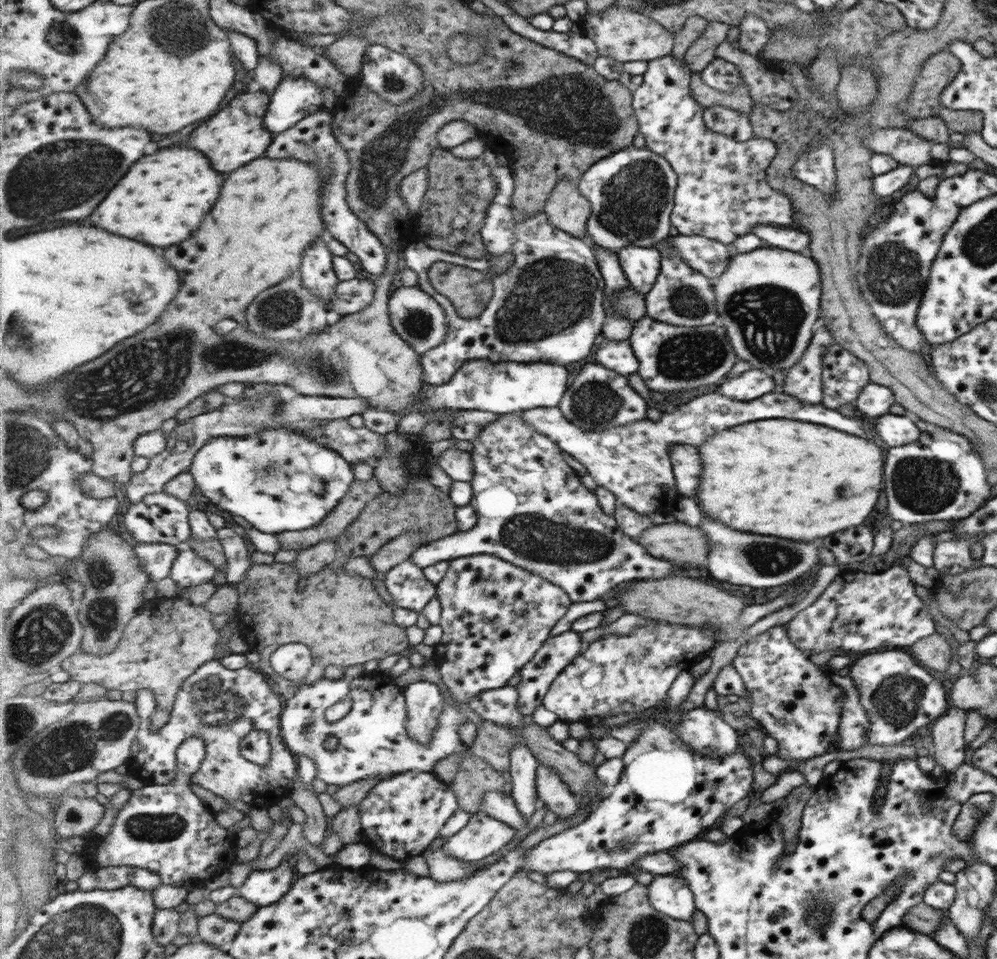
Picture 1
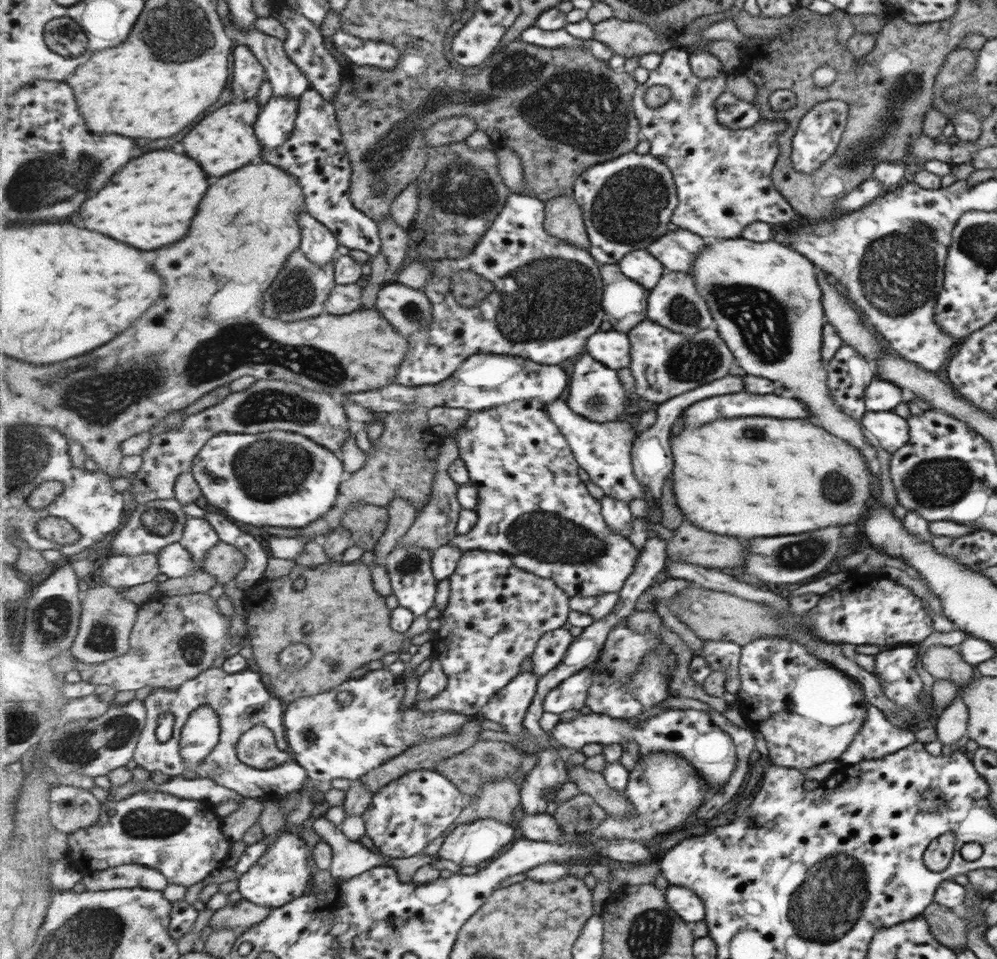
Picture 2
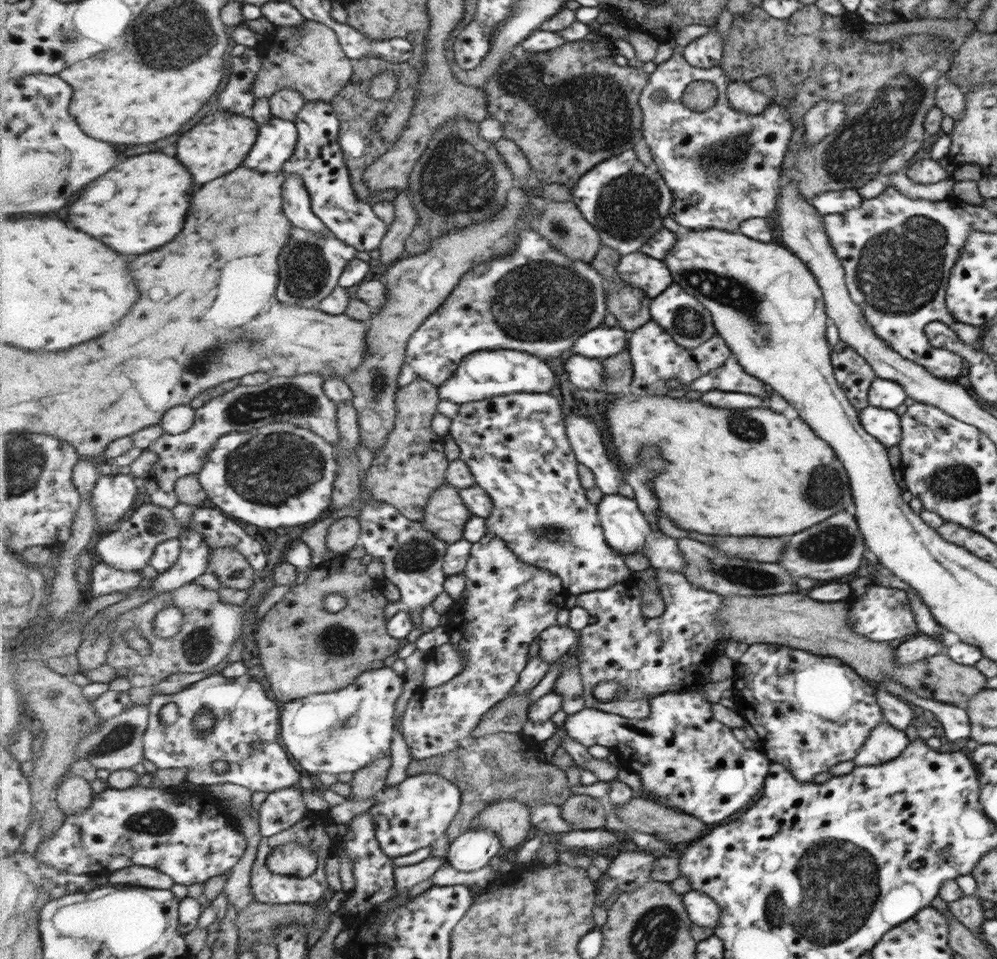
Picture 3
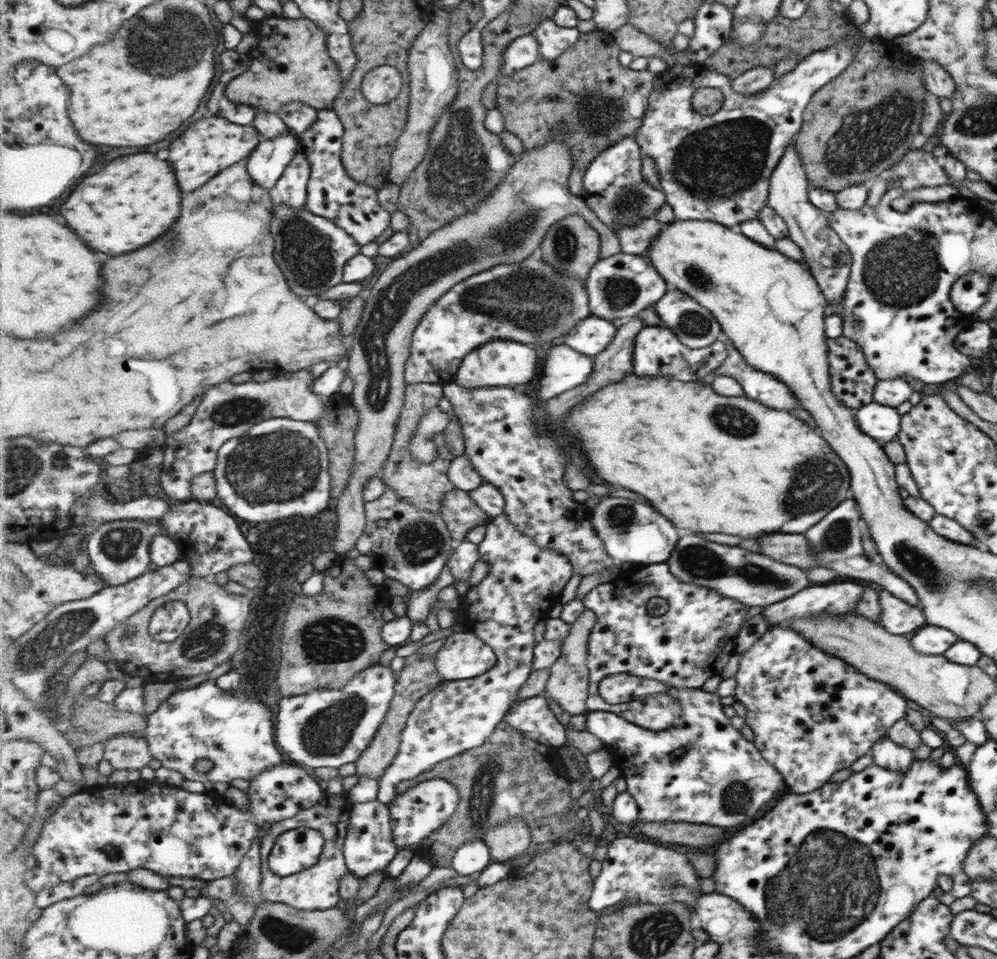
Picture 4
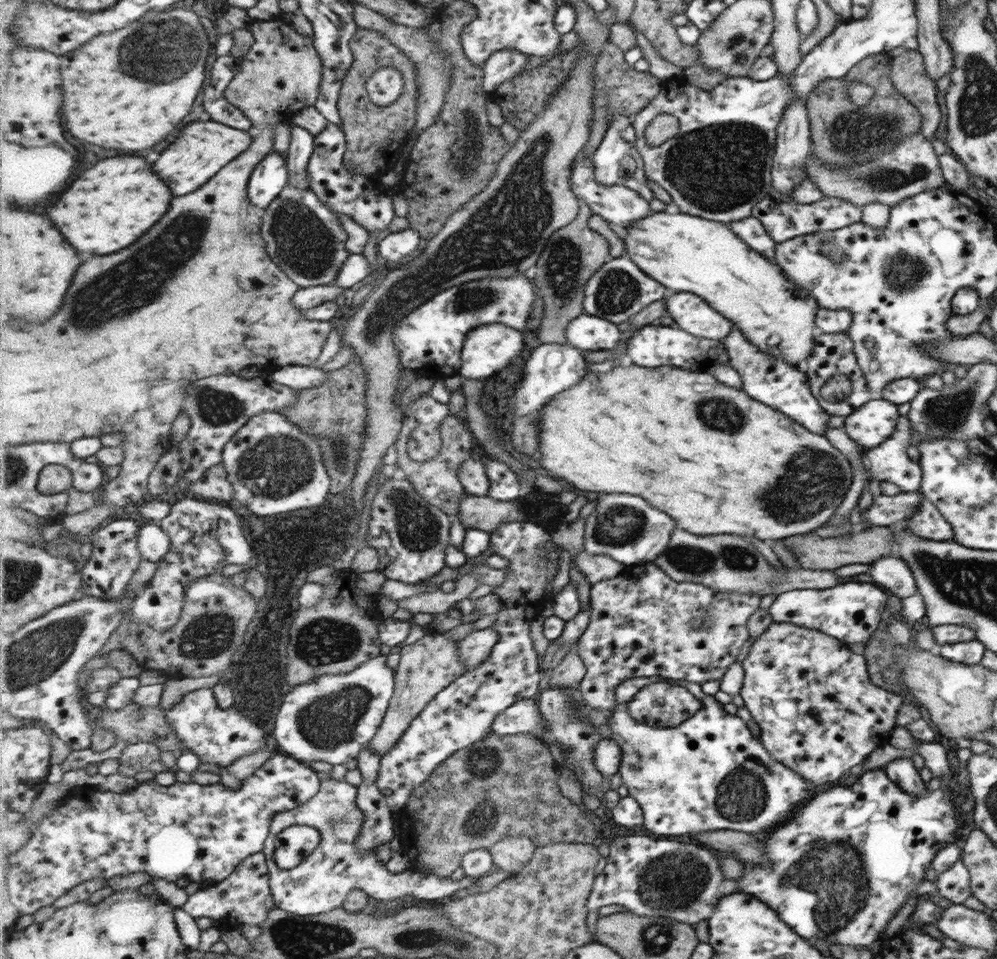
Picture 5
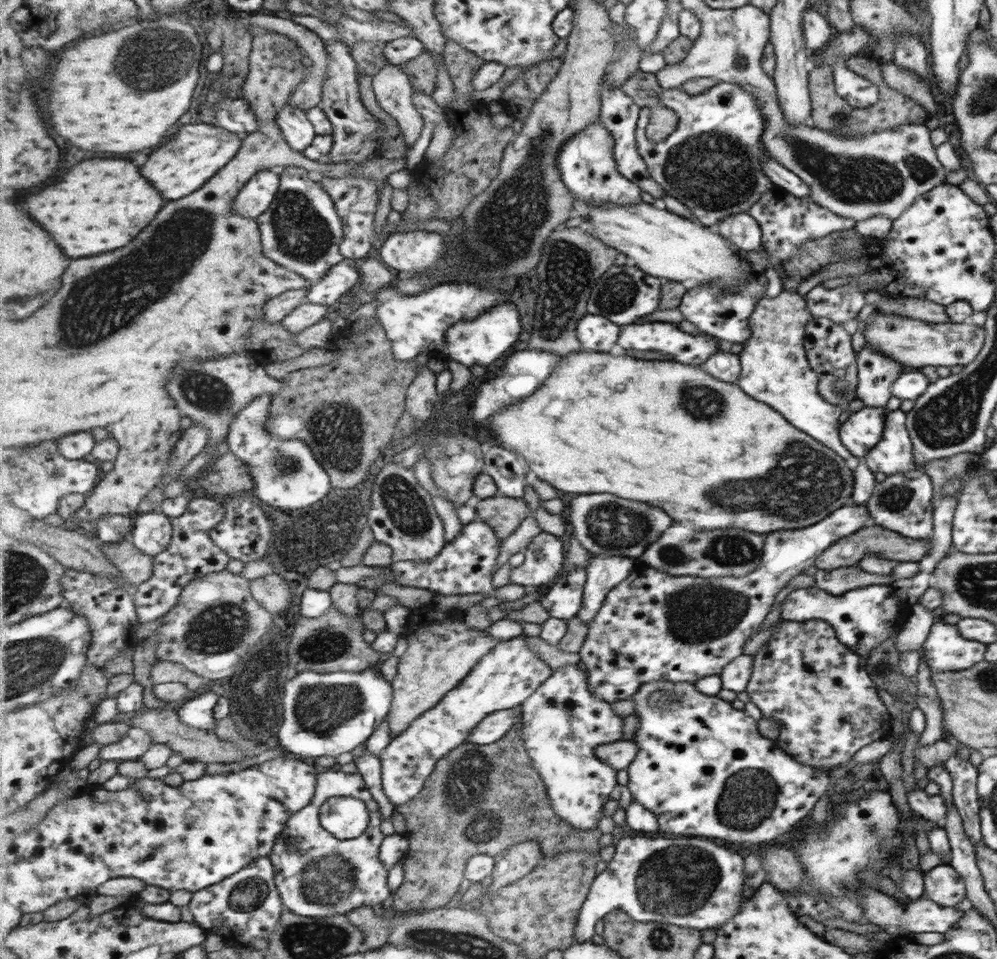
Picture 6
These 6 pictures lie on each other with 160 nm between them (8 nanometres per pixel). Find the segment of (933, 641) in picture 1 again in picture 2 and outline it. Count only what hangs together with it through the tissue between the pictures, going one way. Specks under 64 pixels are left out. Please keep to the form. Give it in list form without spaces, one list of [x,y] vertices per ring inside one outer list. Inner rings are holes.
[[[935,645],[927,648],[922,655],[922,667],[932,676],[933,680],[949,680],[960,690],[973,680],[973,668],[965,664],[951,648]]]

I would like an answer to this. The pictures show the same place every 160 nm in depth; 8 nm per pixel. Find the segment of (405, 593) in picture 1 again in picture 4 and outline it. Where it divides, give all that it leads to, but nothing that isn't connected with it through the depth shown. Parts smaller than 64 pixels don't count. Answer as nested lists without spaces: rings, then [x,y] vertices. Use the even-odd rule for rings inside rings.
[[[386,488],[378,499],[366,502],[366,529],[356,549],[362,555],[371,556],[375,567],[409,590],[423,590],[433,586],[441,576],[453,552],[451,542],[451,530],[440,512],[421,510]]]

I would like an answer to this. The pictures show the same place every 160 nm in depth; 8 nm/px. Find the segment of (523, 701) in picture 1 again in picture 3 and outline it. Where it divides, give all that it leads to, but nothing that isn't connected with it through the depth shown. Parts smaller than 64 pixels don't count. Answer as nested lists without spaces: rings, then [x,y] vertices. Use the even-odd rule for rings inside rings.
[[[555,625],[540,634],[539,655],[552,666],[580,642],[580,634],[569,625]]]

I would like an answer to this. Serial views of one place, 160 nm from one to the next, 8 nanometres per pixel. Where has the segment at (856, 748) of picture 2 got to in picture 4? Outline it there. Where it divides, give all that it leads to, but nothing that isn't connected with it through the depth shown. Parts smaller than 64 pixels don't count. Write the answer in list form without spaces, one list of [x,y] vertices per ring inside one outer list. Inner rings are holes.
[[[885,734],[871,746],[872,764],[890,771],[904,773],[913,760],[911,750],[900,747]]]

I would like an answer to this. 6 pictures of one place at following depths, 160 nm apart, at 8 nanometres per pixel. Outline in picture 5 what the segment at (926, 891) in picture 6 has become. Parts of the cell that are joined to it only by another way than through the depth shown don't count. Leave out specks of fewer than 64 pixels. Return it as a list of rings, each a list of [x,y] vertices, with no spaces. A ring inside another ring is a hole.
[[[959,860],[949,870],[937,873],[933,883],[939,897],[948,900],[952,905],[959,905],[965,898],[969,898],[969,878],[968,869]]]

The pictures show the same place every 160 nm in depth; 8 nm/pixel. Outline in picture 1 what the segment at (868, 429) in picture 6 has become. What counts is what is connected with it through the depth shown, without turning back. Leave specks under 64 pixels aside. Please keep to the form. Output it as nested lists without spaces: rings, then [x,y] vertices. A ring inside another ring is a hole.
[[[883,414],[877,418],[871,418],[870,425],[889,449],[909,445],[920,438],[920,431],[907,416]]]

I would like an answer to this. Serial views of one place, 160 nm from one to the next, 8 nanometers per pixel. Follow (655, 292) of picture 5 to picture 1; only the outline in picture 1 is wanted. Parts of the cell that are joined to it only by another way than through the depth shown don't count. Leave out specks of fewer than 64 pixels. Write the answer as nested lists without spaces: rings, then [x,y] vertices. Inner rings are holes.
[[[627,246],[617,253],[630,286],[646,295],[661,272],[661,251],[655,246]]]

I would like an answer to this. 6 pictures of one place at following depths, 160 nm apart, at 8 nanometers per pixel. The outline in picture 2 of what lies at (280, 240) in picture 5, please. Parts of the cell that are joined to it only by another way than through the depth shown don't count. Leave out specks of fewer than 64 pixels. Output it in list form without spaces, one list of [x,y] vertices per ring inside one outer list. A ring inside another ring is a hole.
[[[299,248],[293,258],[289,258],[289,266],[281,270],[277,282],[264,292],[265,304],[264,314],[269,318],[284,320],[288,324],[304,318],[313,318],[326,313],[325,307],[329,295],[337,286],[335,274],[336,261],[328,264],[315,264],[311,262],[306,254]]]

